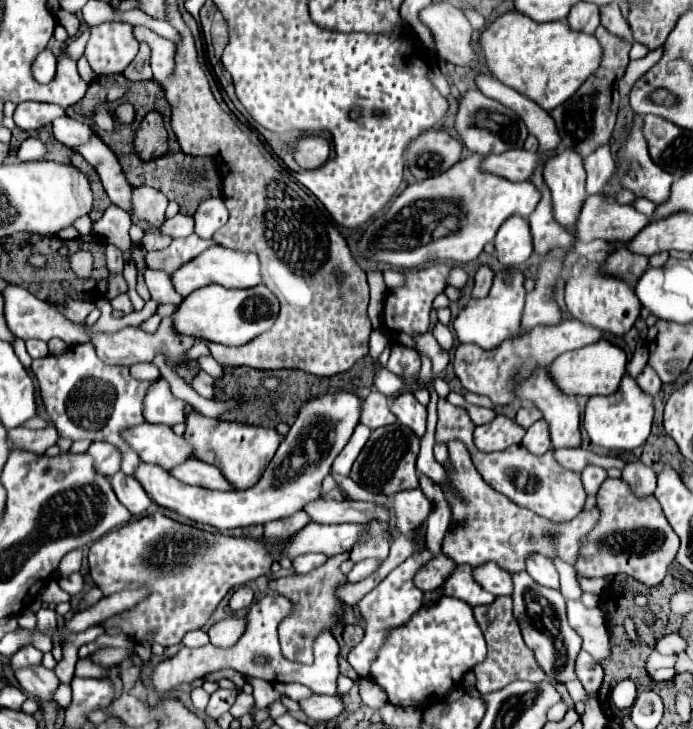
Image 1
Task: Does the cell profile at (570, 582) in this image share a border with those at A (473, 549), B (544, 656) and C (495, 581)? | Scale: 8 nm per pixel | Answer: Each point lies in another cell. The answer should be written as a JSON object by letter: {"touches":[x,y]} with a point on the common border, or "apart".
{"A":{"touches":[567,563]},"B":{"touches":[562,595]},"C":"apart"}

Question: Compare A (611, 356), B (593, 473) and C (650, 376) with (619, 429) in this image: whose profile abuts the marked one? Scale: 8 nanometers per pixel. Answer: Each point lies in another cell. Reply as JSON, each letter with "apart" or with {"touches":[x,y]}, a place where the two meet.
{"A":{"touches":[612,393]},"B":"apart","C":{"touches":[643,390]}}

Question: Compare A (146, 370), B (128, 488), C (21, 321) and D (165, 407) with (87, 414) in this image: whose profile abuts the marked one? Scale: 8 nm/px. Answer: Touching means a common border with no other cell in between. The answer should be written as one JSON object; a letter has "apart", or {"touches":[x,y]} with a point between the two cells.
{"A":{"touches":[136,377]},"B":{"touches":[126,474]},"C":{"touches":[78,343]},"D":{"touches":[142,401]}}

